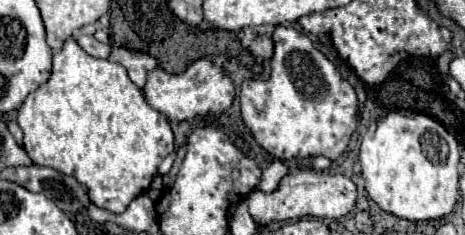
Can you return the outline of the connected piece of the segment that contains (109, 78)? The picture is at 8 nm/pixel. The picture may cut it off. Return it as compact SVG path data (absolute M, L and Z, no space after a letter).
M69 37L63 49L53 55L53 73L49 81L29 93L19 107L17 123L25 135L25 151L35 165L45 165L63 175L75 177L87 187L89 199L111 213L123 213L135 197L147 191L157 175L159 163L175 149L169 121L145 101L143 91L131 83L125 67L111 63L109 59L91 57L73 37Z

